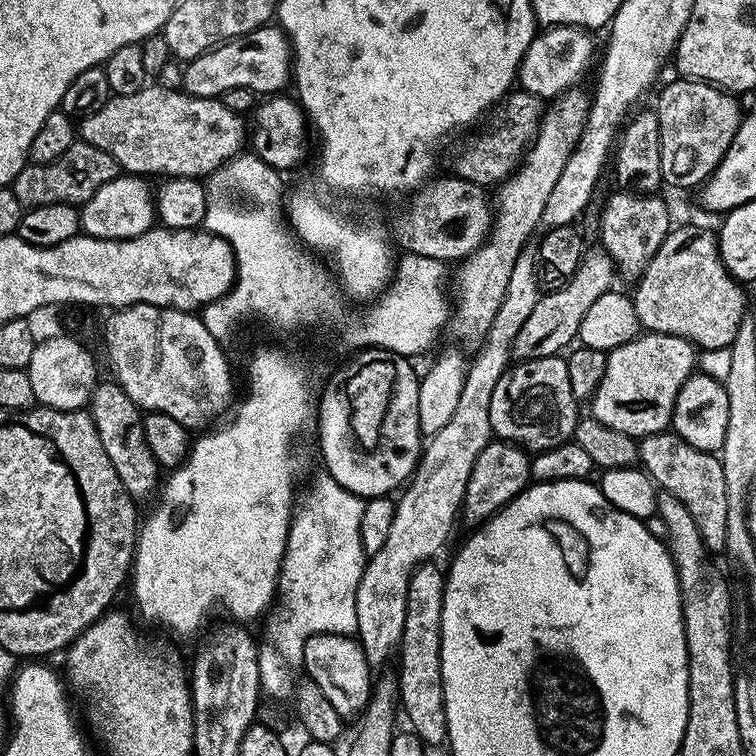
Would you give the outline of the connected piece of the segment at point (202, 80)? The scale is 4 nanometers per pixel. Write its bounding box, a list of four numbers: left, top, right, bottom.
[183,27,290,98]

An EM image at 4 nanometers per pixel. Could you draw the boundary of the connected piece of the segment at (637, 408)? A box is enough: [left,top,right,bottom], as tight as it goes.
[590,332,698,438]

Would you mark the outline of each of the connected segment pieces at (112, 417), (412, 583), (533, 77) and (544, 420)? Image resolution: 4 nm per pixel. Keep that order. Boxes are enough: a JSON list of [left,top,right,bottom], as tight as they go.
[[86,382,162,498],[398,562,448,745],[517,24,594,100],[489,354,578,454]]

